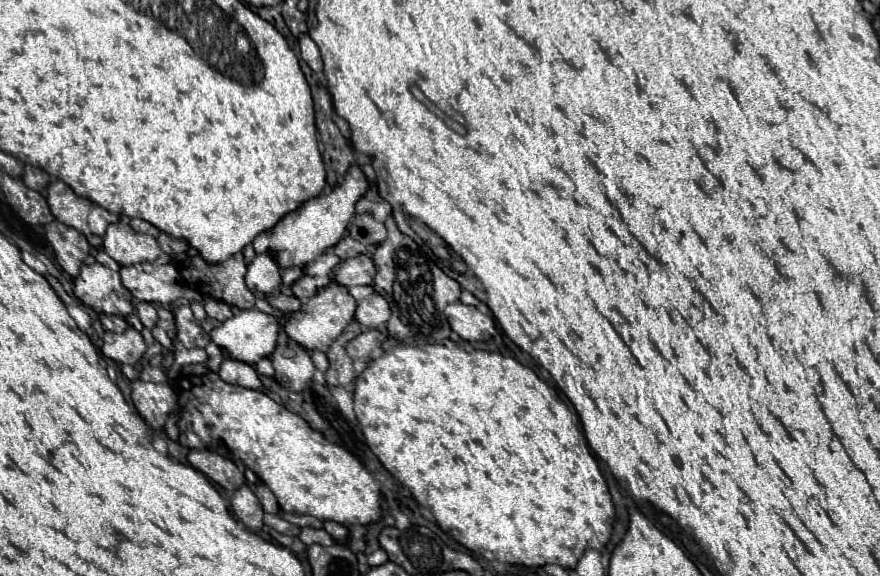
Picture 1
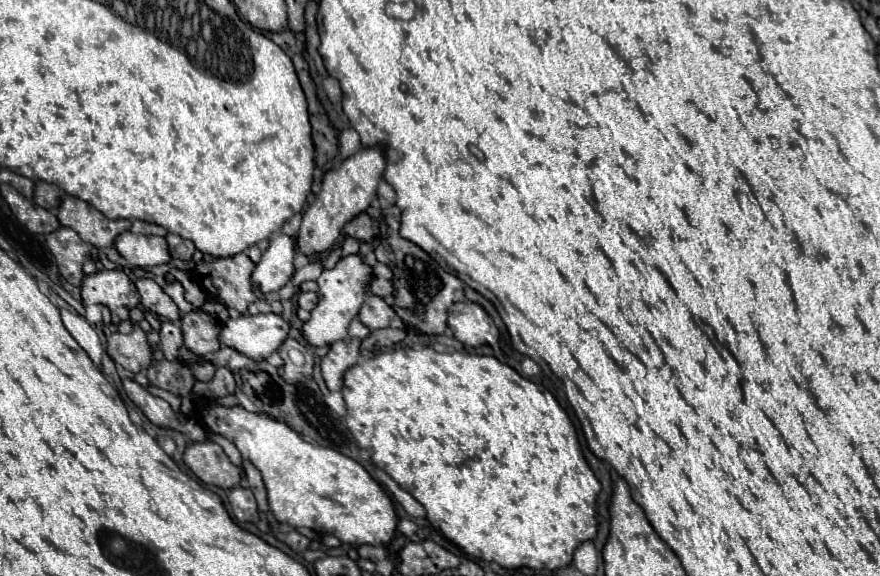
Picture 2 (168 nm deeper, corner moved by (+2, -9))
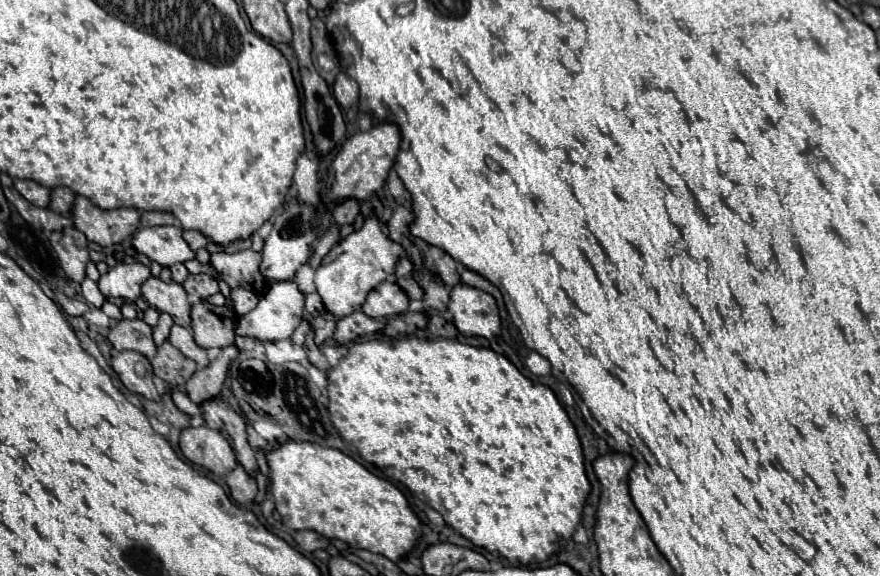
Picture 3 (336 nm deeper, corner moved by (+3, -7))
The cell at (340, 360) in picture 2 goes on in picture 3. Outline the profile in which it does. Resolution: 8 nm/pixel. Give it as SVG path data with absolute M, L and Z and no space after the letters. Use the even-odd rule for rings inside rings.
M355 311L347 317L343 317L337 323L337 329L333 333L333 339L341 345L341 343L351 343L355 341L355 337L367 337L373 335L377 331L381 331L385 327L383 321L371 319L369 315L363 315L363 311Z

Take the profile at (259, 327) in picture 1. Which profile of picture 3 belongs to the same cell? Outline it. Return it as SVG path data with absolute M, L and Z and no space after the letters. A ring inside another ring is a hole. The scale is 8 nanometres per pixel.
M295 279L277 281L259 299L257 307L237 321L235 333L237 335L249 335L249 337L255 337L255 339L267 339L267 341L287 339L295 331L295 327L301 323L301 319L303 319L303 307L305 307L305 293L299 289L299 285L295 283Z

